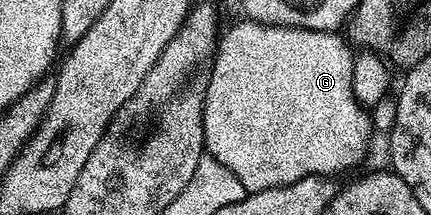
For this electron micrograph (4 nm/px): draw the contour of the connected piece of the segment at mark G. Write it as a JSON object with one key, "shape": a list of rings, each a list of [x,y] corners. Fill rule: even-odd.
{"shape":[[[242,21],[222,31],[209,66],[207,90],[203,94],[203,144],[206,153],[225,164],[225,168],[229,168],[229,172],[241,180],[248,192],[288,186],[305,176],[336,176],[342,170],[353,169],[366,156],[367,145],[373,137],[368,111],[359,105],[353,92],[353,50],[338,38],[338,33],[330,30],[302,30],[296,26],[266,26],[263,22]]]}

